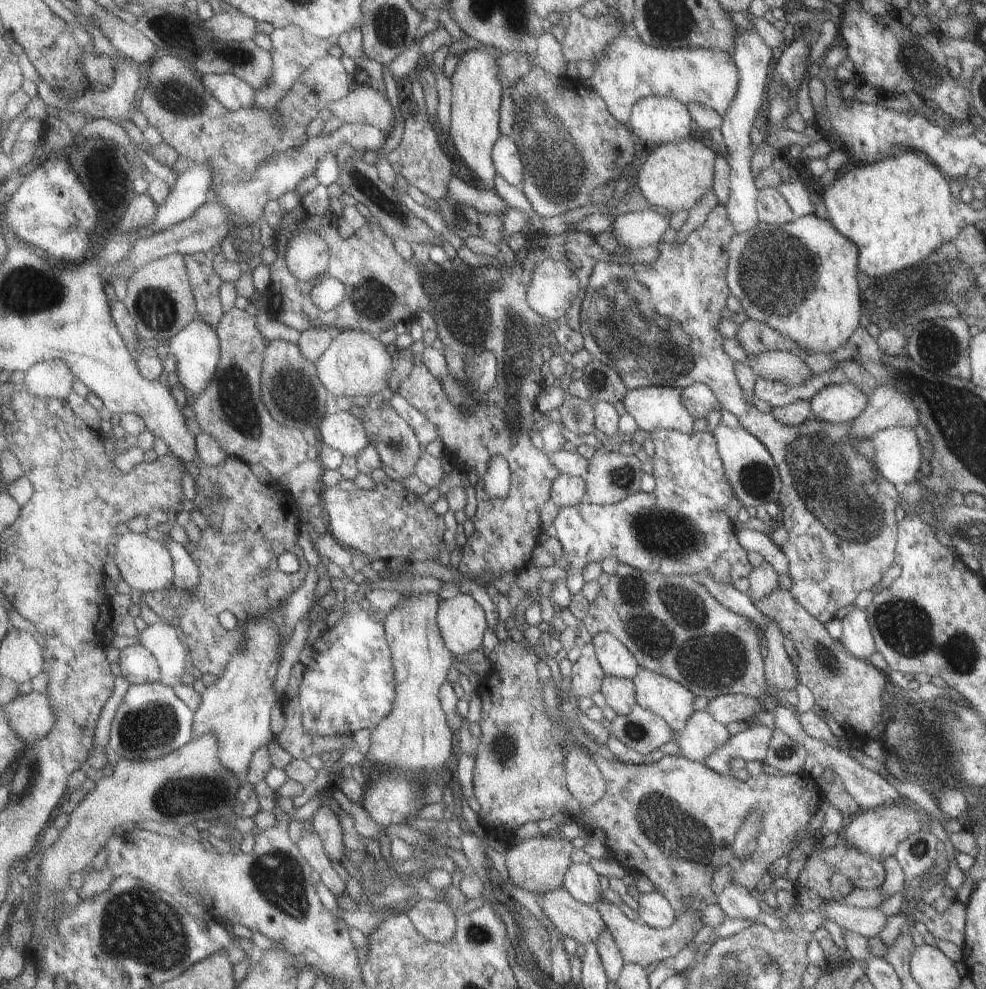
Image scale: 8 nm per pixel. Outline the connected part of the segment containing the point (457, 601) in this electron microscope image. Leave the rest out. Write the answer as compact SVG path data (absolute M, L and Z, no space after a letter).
M465 593L442 600L438 624L445 644L455 657L481 648L487 628L490 628L485 609Z

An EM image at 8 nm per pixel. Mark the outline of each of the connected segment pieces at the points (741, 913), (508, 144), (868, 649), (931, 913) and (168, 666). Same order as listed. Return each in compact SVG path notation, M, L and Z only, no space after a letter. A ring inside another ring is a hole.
M737 881L726 884L718 895L717 904L728 918L755 920L762 913L761 910L767 910L762 901L757 900L745 885Z
M501 135L492 150L495 172L509 184L521 186L526 172L518 142L511 135Z
M858 609L851 610L843 619L840 620L841 625L841 634L838 638L838 641L843 645L843 648L851 656L854 656L858 659L867 660L876 651L875 643L870 631L870 626L867 622L867 617L865 611Z
M955 899L949 903L943 914L936 913L933 906L928 906L922 900L915 902L912 918L915 922L922 922L926 930L935 938L949 941L961 947L964 944L964 914L966 903Z
M158 619L147 625L139 634L140 643L156 656L161 669L159 681L174 687L189 670L190 653L182 641L180 629Z

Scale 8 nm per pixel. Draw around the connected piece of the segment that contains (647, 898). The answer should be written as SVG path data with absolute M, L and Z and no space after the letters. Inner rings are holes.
M657 890L641 894L638 901L640 907L637 910L637 920L641 924L666 929L678 919L678 910L673 908L667 897Z

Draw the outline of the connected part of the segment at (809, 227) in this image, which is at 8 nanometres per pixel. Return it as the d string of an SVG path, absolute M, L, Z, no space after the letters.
M805 215L796 217L792 221L780 225L760 222L752 229L736 234L730 244L729 256L730 261L727 271L728 285L732 295L735 296L742 305L741 311L746 314L749 319L755 319L756 321L765 323L769 325L771 330L780 332L783 336L786 336L791 342L796 343L796 345L802 349L801 352L830 354L836 348L843 346L845 341L849 338L849 335L855 330L855 327L857 327L859 316L862 315L856 282L856 274L858 273L856 265L857 248L855 248L855 245L849 239L839 234L829 221L822 220L815 215Z

